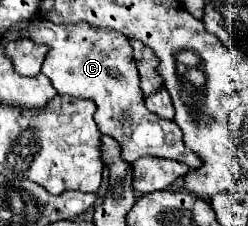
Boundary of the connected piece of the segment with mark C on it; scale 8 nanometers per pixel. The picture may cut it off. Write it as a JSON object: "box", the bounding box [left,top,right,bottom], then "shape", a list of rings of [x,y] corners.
{"box":[27,16,201,168],"shape":[[[39,16],[29,20],[27,32],[29,40],[49,48],[41,72],[51,80],[57,92],[73,98],[91,98],[97,104],[95,122],[103,134],[109,134],[119,142],[121,160],[133,164],[143,156],[155,156],[183,162],[189,168],[201,166],[201,158],[183,144],[181,128],[173,120],[153,116],[153,112],[145,108],[139,72],[125,36],[113,30],[93,28],[85,22],[55,24]]]}

